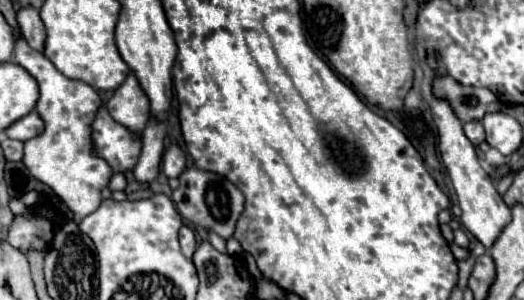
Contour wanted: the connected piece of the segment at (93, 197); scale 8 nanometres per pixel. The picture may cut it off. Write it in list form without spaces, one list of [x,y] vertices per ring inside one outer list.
[[[22,38],[16,40],[16,62],[24,66],[40,86],[36,112],[44,120],[44,132],[24,142],[22,162],[38,182],[46,184],[66,204],[66,208],[72,212],[72,220],[78,224],[84,216],[92,214],[100,206],[100,190],[112,176],[108,162],[94,156],[90,140],[90,126],[102,100],[92,86],[84,84],[82,80],[66,78],[48,58],[44,58],[42,52],[32,50]]]

